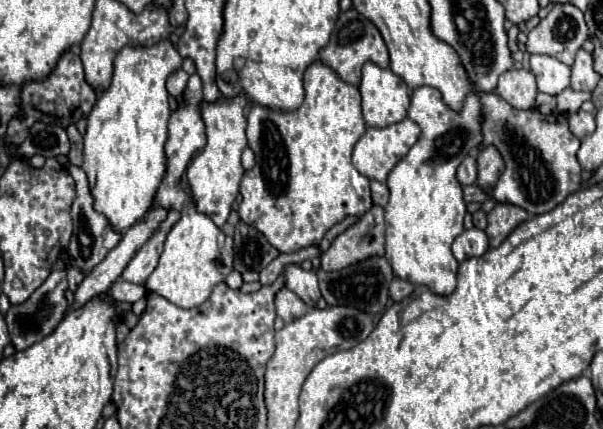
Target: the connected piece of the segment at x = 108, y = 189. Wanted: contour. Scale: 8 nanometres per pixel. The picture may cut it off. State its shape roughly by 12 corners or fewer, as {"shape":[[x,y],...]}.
{"shape":[[171,39],[123,47],[83,171],[119,233],[163,179]]}

